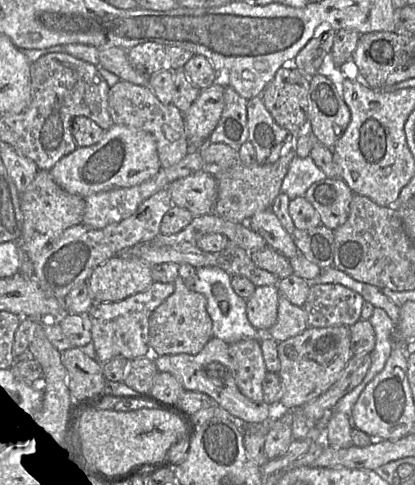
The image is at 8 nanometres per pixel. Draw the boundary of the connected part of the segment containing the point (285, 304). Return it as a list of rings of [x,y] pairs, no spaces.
[[[279,294],[276,323],[269,329],[258,332],[265,336],[265,339],[283,342],[308,328],[308,317],[305,310]]]

